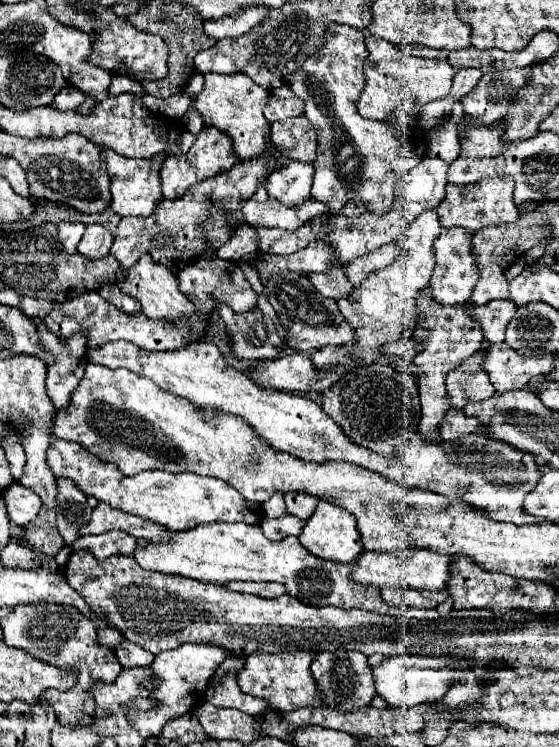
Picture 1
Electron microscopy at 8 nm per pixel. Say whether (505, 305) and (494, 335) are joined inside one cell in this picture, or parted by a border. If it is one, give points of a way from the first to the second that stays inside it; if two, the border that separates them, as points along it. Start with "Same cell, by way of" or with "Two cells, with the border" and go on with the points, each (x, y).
Same cell, by way of (498, 326)

